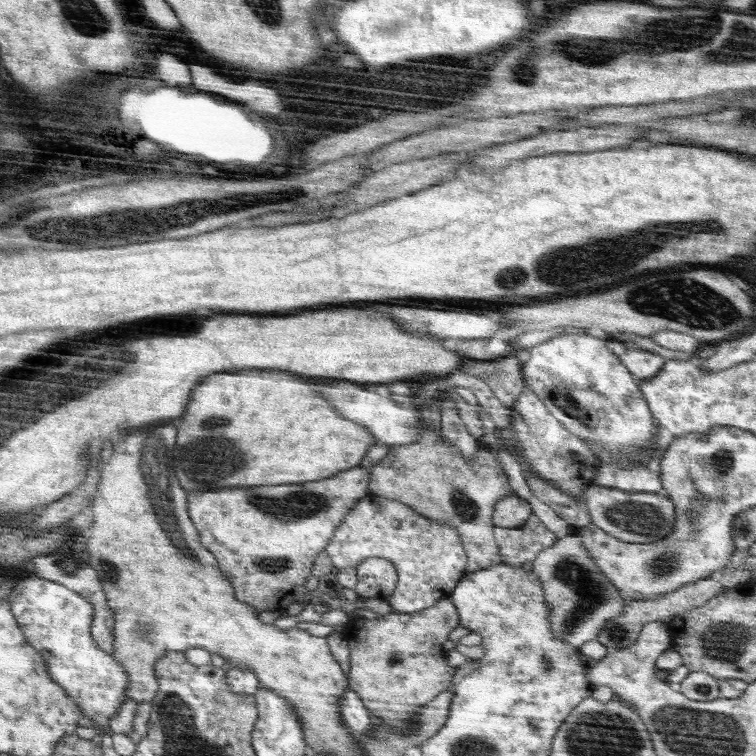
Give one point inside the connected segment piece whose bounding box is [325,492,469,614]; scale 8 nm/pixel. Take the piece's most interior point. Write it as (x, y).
(429, 557)

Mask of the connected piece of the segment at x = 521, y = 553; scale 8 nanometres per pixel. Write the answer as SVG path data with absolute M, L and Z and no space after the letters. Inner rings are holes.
M535 514L521 528L496 528L495 535L502 560L514 568L522 567L528 560L534 562L540 552L557 542L556 535Z

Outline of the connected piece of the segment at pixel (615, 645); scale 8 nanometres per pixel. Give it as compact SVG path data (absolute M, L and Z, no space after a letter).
M708 577L698 580L694 584L686 584L685 587L678 588L677 591L670 594L658 596L658 599L632 601L622 611L622 614L618 615L618 618L610 619L609 622L606 622L605 628L603 628L601 634L598 634L597 641L609 648L609 651L624 649L637 642L638 635L644 630L645 624L668 619L671 615L681 615L686 610L698 608L718 596L722 591L725 591L725 586L721 584L721 581L717 577Z

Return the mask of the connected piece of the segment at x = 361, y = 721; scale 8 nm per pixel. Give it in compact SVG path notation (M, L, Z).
M348 688L342 696L340 708L342 708L342 720L355 735L362 737L372 732L374 725L370 724L370 713L363 705L361 697L352 688Z

